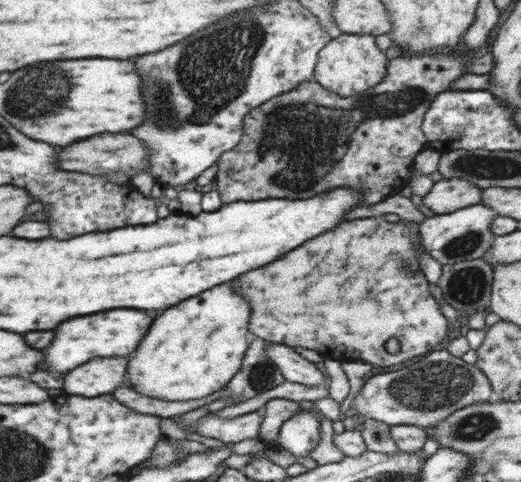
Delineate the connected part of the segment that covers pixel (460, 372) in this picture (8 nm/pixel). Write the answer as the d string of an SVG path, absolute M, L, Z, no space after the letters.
M442 348L401 369L373 372L353 401L362 417L375 419L386 426L408 424L429 429L458 409L493 398L488 378L474 364L467 364Z

